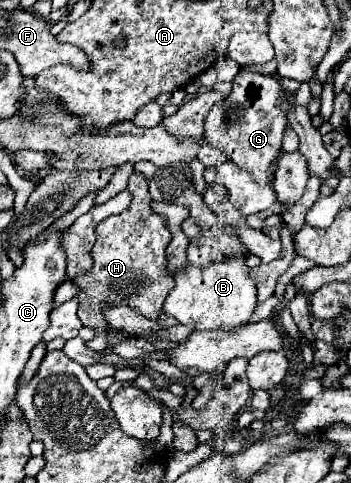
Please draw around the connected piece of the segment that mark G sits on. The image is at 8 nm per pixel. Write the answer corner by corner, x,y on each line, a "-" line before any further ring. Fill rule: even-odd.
239,72
233,78
233,90
223,100
217,102
205,120
205,140
227,154
237,166
251,172
259,184
271,180
271,162
275,160
285,128
289,126
287,114
291,112
291,102
285,98
285,90
275,76
259,72

